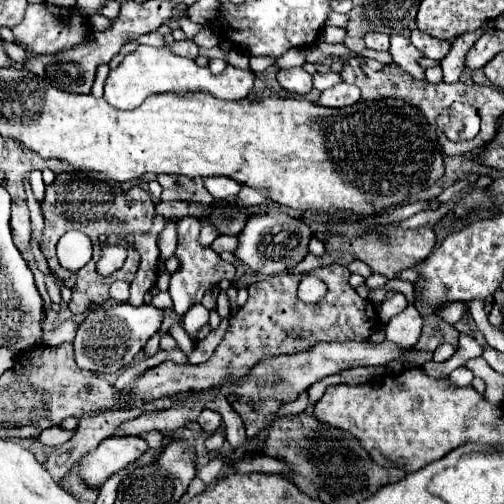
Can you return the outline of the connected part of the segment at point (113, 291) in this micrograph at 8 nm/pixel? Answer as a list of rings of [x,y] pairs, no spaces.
[[[123,280],[113,282],[111,288],[109,288],[109,296],[115,298],[115,300],[123,300],[125,302],[129,298],[129,284],[123,282]]]

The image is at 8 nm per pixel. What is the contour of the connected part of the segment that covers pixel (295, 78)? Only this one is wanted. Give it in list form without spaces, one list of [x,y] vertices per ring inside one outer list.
[[[291,68],[291,70],[279,70],[277,72],[279,84],[291,92],[291,94],[309,94],[313,90],[313,76],[307,74],[303,68]]]

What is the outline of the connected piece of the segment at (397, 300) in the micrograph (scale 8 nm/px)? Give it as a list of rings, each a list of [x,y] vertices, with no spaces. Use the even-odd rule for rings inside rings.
[[[395,292],[391,298],[387,298],[383,304],[379,304],[379,318],[383,324],[387,324],[389,318],[393,318],[395,314],[399,314],[401,310],[407,308],[407,298],[401,292]]]

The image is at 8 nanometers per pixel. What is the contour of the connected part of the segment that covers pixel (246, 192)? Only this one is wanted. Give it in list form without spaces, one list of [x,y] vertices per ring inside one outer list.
[[[243,186],[235,202],[241,204],[241,206],[249,206],[249,204],[261,206],[261,204],[267,204],[267,202],[269,202],[269,192],[257,190],[257,188],[249,188],[249,186]]]

